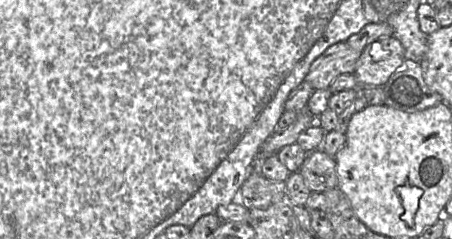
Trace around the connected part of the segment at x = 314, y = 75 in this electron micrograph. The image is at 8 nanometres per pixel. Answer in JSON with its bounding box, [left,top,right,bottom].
[305,42,361,90]

